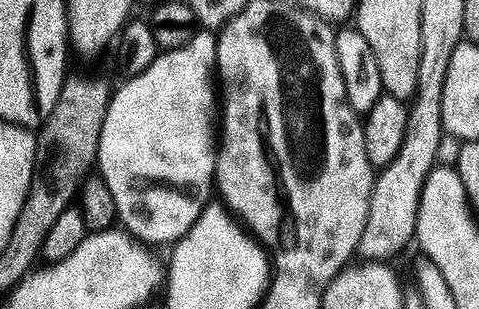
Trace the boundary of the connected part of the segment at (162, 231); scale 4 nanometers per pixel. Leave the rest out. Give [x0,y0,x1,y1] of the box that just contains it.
[97,31,217,246]

